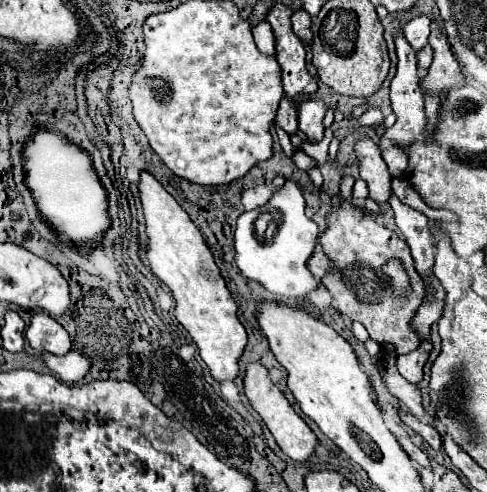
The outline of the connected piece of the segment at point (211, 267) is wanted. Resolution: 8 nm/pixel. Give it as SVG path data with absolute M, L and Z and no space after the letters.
M141 171L139 175L139 197L147 227L145 255L151 273L171 289L177 303L175 317L193 337L195 345L199 347L199 355L209 367L213 379L233 381L239 373L237 361L247 345L247 333L237 319L237 305L225 287L219 267L213 261L211 249L207 247L191 217L149 171Z

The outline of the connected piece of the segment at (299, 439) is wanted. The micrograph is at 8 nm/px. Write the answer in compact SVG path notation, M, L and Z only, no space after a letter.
M249 363L245 377L243 377L243 387L245 387L245 397L249 399L251 407L261 415L261 419L265 421L265 425L269 427L271 435L275 437L277 445L281 447L281 451L291 457L293 461L307 461L317 445L317 437L313 435L313 431L307 427L307 423L295 413L295 409L289 405L289 401L285 399L283 391L271 383L271 379L267 377L267 369L259 363Z

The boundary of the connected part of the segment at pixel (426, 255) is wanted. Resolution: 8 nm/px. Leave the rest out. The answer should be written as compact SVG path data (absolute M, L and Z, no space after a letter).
M391 195L389 203L395 211L395 223L401 229L401 233L405 235L411 255L415 259L415 269L425 283L423 301L433 301L435 289L431 287L431 271L435 265L435 245L433 245L433 239L429 233L429 219L423 213L411 209L409 205L401 203L397 195Z

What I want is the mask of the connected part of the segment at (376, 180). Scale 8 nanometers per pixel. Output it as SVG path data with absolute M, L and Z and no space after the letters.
M365 137L355 143L355 157L359 165L359 177L369 187L369 197L373 201L387 201L391 195L391 175L381 157L379 145Z

